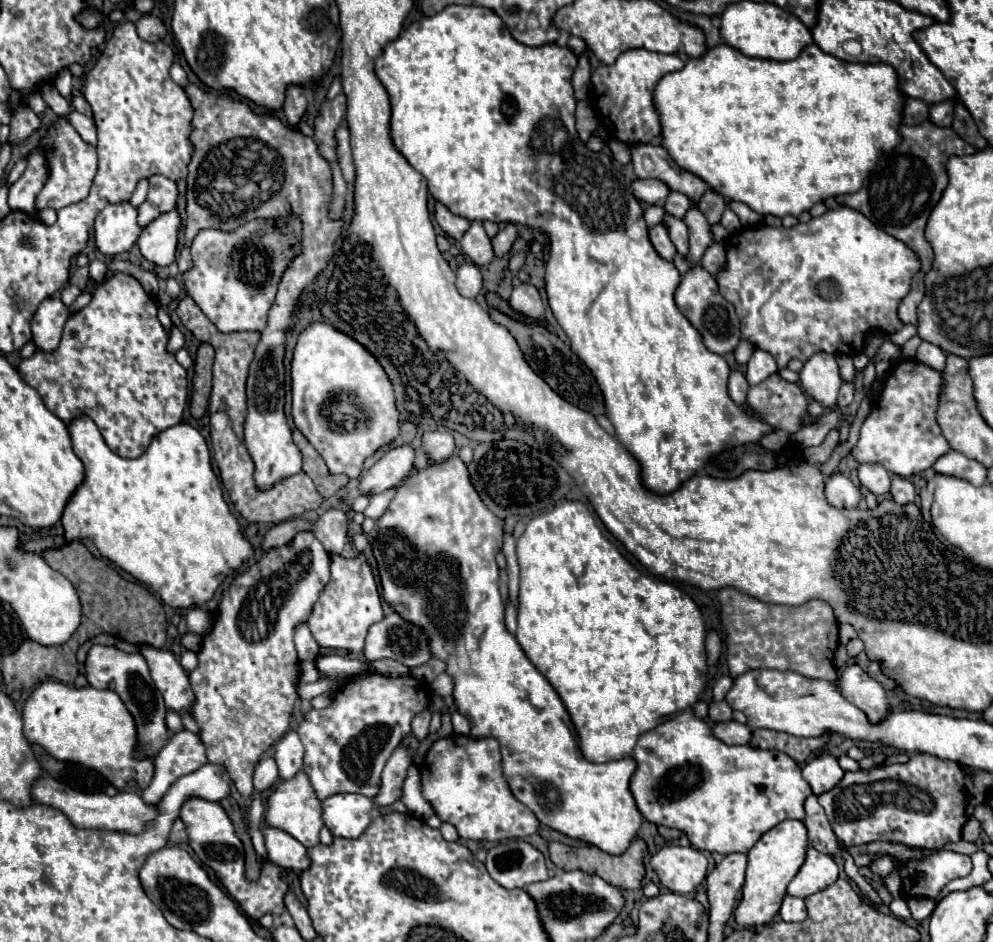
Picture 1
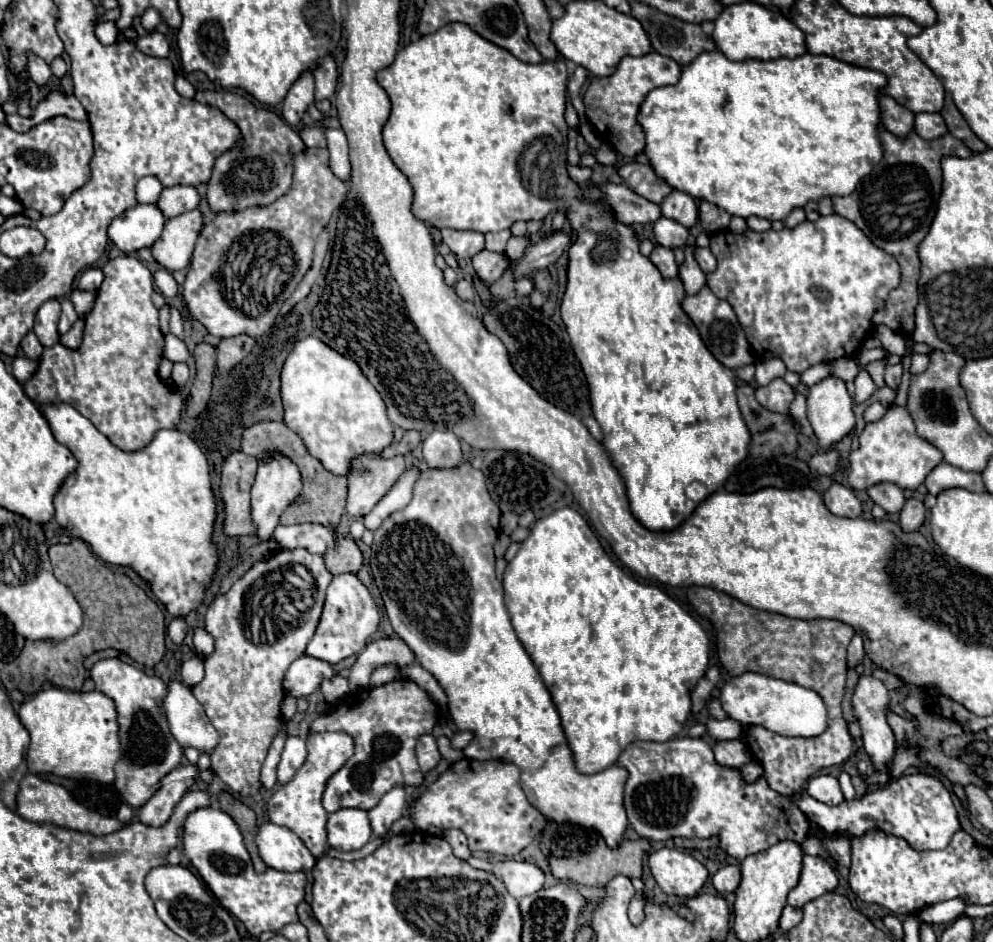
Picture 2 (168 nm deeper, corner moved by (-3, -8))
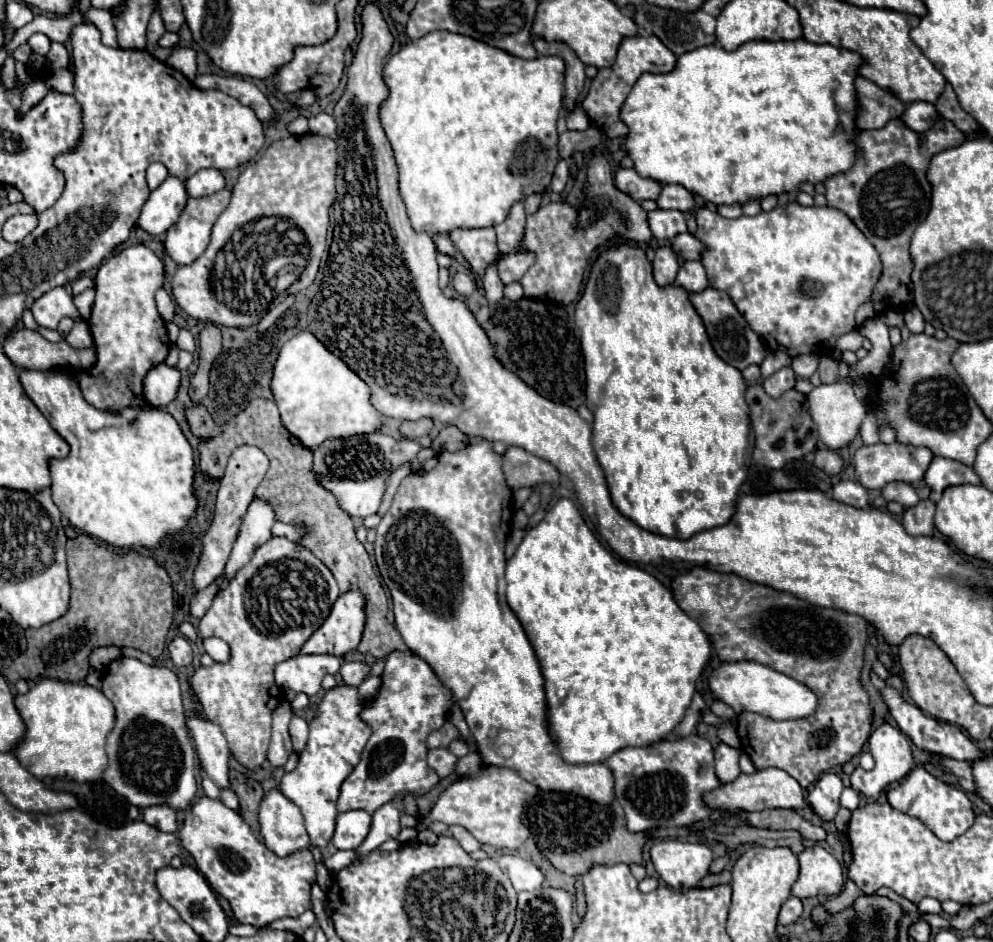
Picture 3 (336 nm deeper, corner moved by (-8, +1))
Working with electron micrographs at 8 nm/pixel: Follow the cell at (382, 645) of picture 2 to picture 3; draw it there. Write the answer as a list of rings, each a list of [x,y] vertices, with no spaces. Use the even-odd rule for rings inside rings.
[[[344,662],[340,668],[344,684],[360,686],[360,682],[370,674],[370,666],[366,662]]]

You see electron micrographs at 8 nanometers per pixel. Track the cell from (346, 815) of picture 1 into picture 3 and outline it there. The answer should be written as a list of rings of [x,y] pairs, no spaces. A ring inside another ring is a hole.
[[[348,810],[338,814],[336,832],[332,838],[334,846],[340,850],[358,848],[368,836],[370,824],[372,824],[372,816],[366,810]]]

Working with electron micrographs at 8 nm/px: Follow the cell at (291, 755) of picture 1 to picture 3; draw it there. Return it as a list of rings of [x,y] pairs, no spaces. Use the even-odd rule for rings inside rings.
[[[294,716],[290,722],[290,738],[292,738],[294,752],[300,754],[308,742],[308,724],[298,716]]]

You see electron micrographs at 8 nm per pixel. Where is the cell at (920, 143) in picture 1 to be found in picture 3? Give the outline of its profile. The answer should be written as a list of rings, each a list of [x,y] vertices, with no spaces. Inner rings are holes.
[[[940,118],[928,132],[918,134],[914,130],[910,130],[902,120],[892,120],[888,122],[888,126],[880,128],[880,130],[864,130],[856,136],[856,144],[862,152],[862,156],[856,160],[856,164],[846,172],[846,174],[836,174],[832,178],[828,178],[826,184],[826,200],[828,206],[838,208],[842,212],[848,214],[848,218],[862,230],[862,234],[874,244],[874,248],[878,250],[882,264],[884,264],[884,272],[872,292],[872,300],[864,306],[858,308],[856,312],[856,322],[858,326],[868,320],[868,318],[878,318],[888,310],[900,310],[906,312],[908,308],[912,308],[914,300],[912,300],[912,268],[914,268],[914,260],[910,256],[910,236],[912,232],[926,220],[928,210],[930,210],[930,198],[932,198],[932,186],[928,182],[928,166],[934,154],[952,148],[952,146],[960,146],[964,144],[968,138],[964,132],[956,130],[956,126],[944,118]],[[898,162],[906,166],[906,170],[898,170]]]

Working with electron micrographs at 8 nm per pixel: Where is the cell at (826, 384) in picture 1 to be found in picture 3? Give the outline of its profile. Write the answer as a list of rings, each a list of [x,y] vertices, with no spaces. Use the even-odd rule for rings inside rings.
[[[832,382],[832,384],[820,384],[816,386],[810,394],[808,394],[808,414],[812,416],[812,420],[818,426],[820,432],[820,440],[830,448],[830,450],[838,450],[848,446],[854,436],[858,434],[858,428],[864,420],[866,408],[864,402],[860,402],[854,396],[854,390],[848,382]]]

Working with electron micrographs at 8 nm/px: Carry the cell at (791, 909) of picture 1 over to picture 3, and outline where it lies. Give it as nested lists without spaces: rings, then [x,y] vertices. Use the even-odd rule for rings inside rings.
[[[790,896],[784,902],[784,906],[782,906],[780,914],[778,914],[778,922],[784,924],[784,926],[792,924],[792,922],[796,922],[800,918],[800,914],[802,914],[802,900],[796,898],[796,896]]]

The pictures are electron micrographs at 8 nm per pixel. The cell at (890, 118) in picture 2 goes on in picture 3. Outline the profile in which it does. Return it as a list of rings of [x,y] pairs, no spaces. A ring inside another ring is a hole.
[[[856,78],[856,92],[860,100],[858,130],[874,130],[884,126],[892,118],[902,118],[906,106],[892,92],[882,90],[868,78]]]

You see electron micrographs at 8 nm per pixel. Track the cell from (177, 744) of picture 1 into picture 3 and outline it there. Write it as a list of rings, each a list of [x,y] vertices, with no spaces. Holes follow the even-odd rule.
[[[148,806],[142,810],[142,820],[156,826],[162,832],[176,832],[178,820],[176,810],[172,806]]]

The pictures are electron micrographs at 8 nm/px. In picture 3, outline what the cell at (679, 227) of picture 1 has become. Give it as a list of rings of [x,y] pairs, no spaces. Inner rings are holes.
[[[654,210],[648,212],[648,222],[650,222],[650,230],[658,240],[672,240],[676,234],[688,232],[686,228],[686,218],[682,212],[678,210]]]

